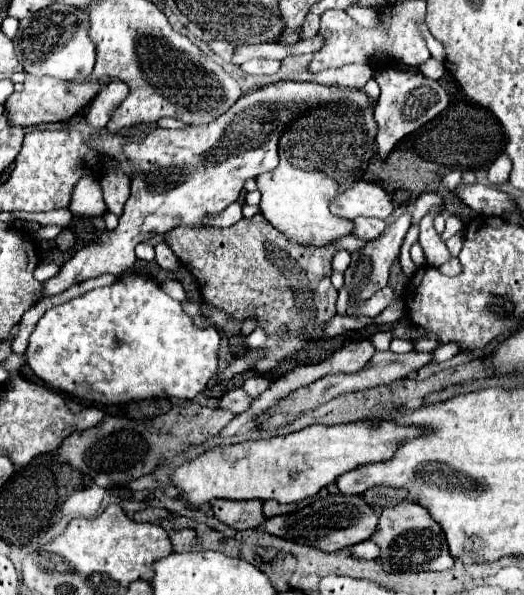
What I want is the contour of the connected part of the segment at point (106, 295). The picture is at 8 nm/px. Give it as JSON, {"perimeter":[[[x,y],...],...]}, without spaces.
{"perimeter":[[[144,275],[120,277],[110,287],[92,289],[64,305],[52,307],[38,321],[24,353],[26,363],[48,387],[102,405],[140,401],[150,397],[194,399],[218,375],[220,335],[214,327],[198,329],[160,285]]]}

